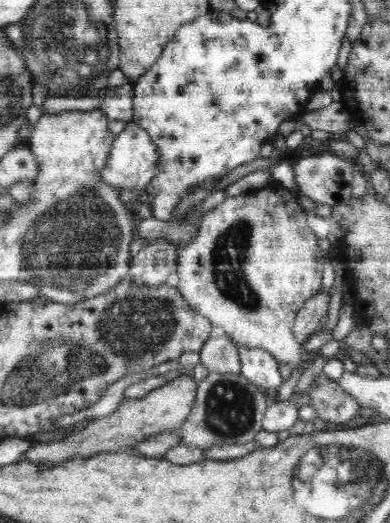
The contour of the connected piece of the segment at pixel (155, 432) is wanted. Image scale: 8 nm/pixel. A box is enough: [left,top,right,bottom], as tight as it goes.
[20,376,197,467]

